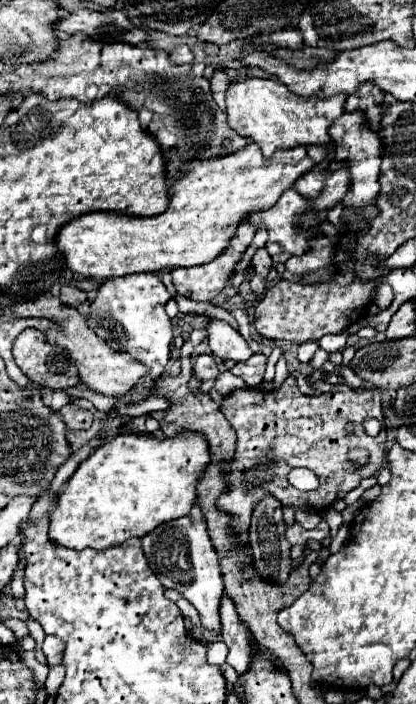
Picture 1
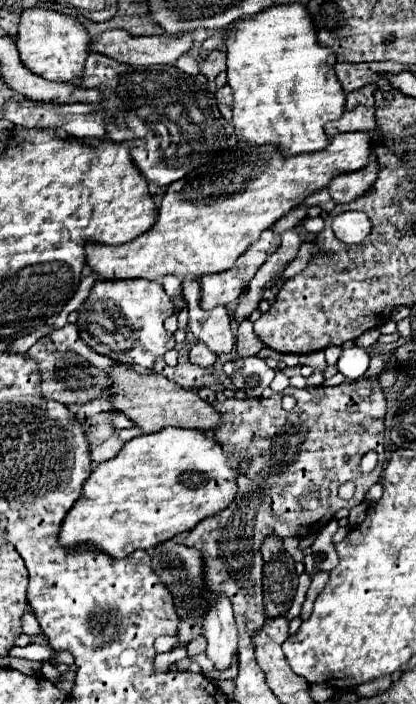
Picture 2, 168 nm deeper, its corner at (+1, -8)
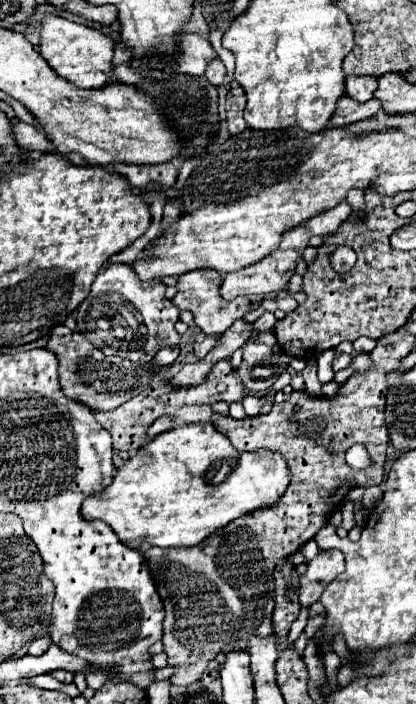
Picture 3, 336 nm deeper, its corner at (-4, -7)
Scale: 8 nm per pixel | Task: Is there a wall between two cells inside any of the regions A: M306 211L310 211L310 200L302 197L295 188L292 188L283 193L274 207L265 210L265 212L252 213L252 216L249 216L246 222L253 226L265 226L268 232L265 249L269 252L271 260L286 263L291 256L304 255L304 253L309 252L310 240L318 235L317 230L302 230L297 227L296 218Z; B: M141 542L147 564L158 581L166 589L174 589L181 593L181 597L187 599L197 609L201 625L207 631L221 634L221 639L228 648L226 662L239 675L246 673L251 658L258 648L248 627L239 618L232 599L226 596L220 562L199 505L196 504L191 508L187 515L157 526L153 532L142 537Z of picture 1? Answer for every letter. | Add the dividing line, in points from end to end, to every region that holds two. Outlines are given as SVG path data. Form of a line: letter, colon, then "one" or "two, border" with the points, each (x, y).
A: one
B: two, border (225, 595), (220, 601), (219, 606), (220, 632)

